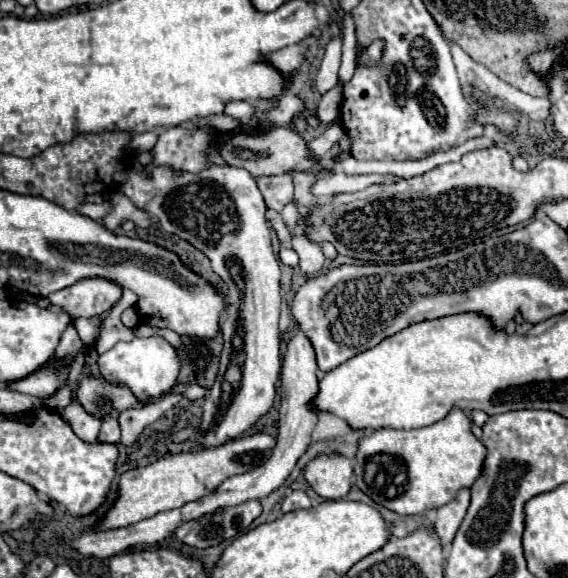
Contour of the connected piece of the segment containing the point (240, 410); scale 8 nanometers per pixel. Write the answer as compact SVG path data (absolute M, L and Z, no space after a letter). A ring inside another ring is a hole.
M207 163L207 169L199 173L175 171L167 165L157 165L151 173L125 169L115 173L115 181L137 209L143 209L149 217L153 217L163 231L177 235L179 239L191 243L203 255L209 257L213 271L227 285L227 307L221 321L223 335L223 351L221 351L221 367L219 375L205 397L203 417L199 427L199 443L203 447L219 447L225 441L245 433L261 415L269 411L275 399L275 385L279 381L281 371L281 353L279 353L279 305L281 305L281 271L279 261L271 247L271 231L265 219L265 201L255 183L255 177L247 173L247 169L235 169L231 165L215 165ZM229 367L239 369L239 379L227 381L225 373Z

